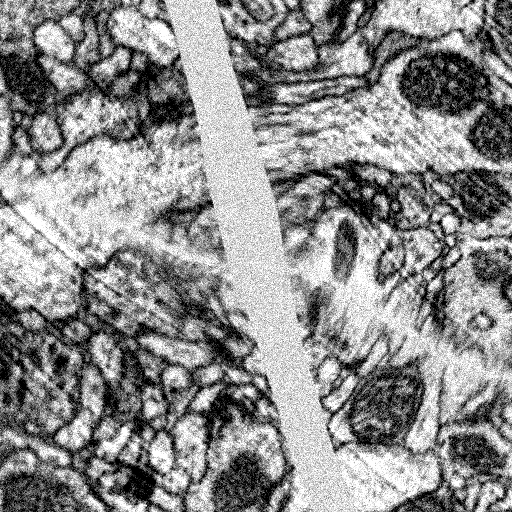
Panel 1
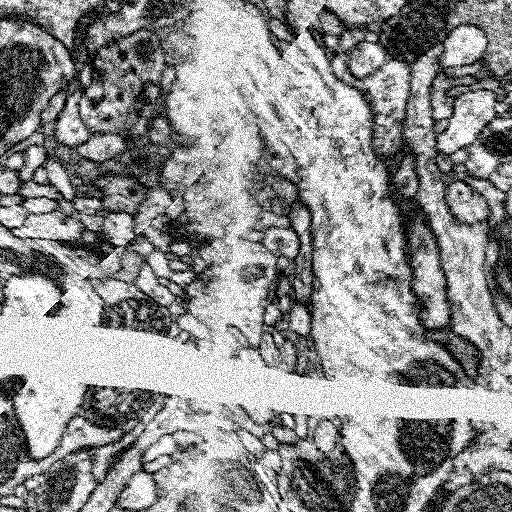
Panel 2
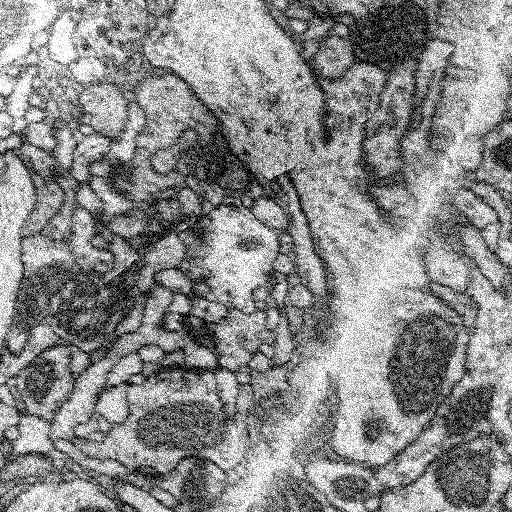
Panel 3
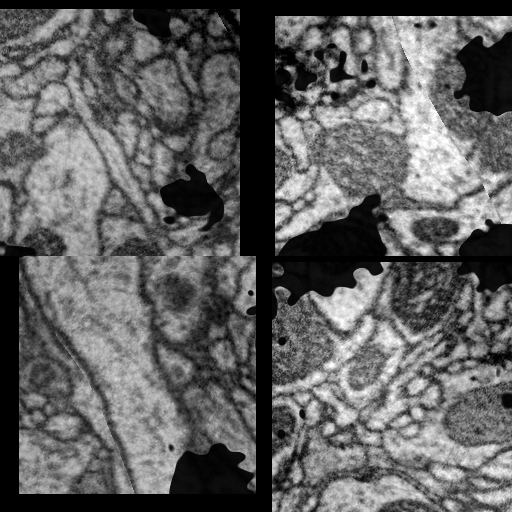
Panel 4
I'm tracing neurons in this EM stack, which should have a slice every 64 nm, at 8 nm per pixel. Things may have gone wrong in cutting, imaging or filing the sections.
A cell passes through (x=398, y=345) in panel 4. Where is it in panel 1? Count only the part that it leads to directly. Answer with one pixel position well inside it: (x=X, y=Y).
(x=472, y=448)

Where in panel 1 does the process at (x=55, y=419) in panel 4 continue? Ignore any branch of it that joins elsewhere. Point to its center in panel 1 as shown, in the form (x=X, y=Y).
(x=207, y=230)

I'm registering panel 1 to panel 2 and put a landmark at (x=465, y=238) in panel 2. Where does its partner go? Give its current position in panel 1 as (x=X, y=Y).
(x=321, y=58)

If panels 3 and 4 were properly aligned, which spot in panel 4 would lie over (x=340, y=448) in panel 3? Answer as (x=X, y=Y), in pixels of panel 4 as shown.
(x=412, y=193)

